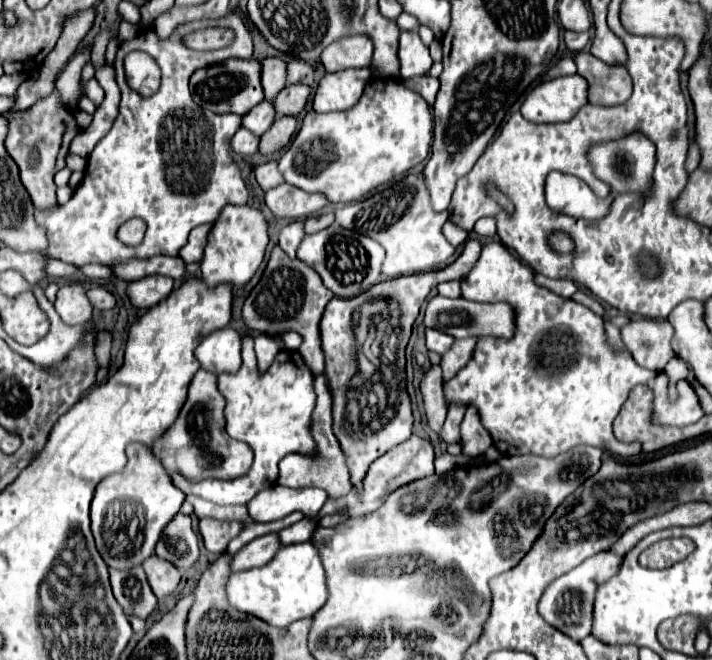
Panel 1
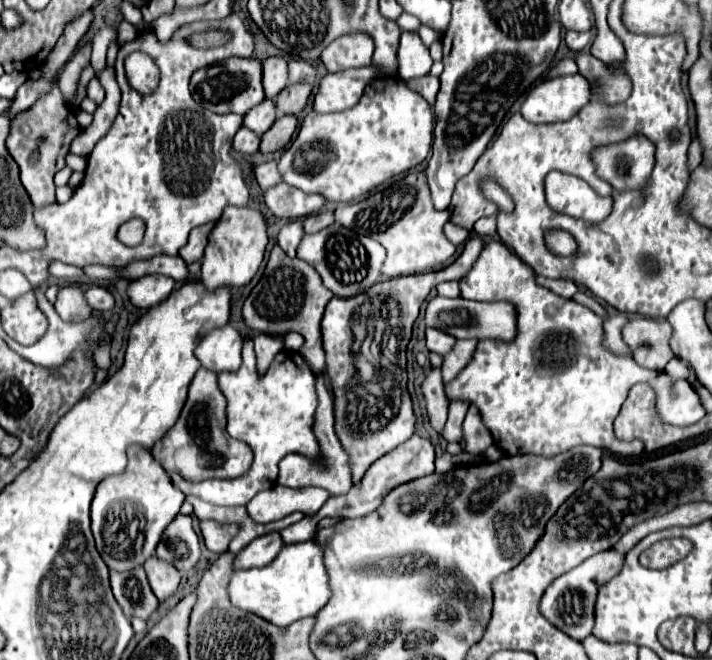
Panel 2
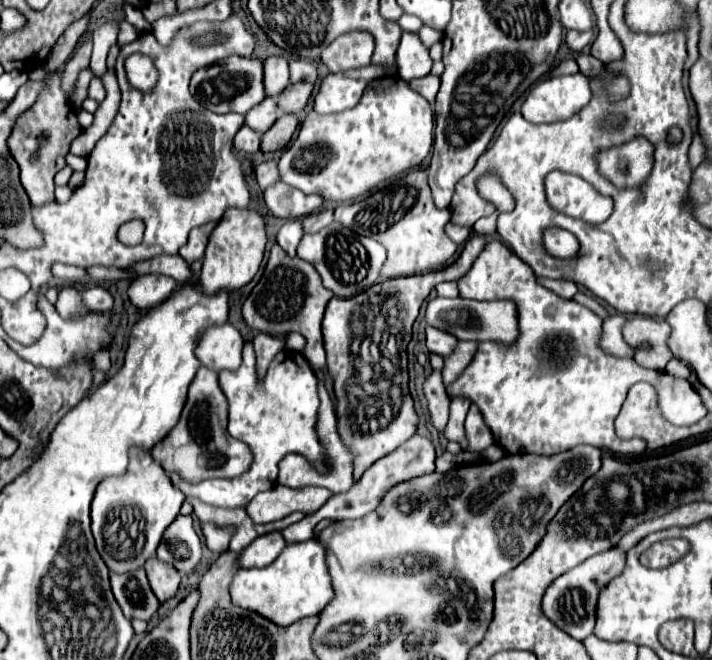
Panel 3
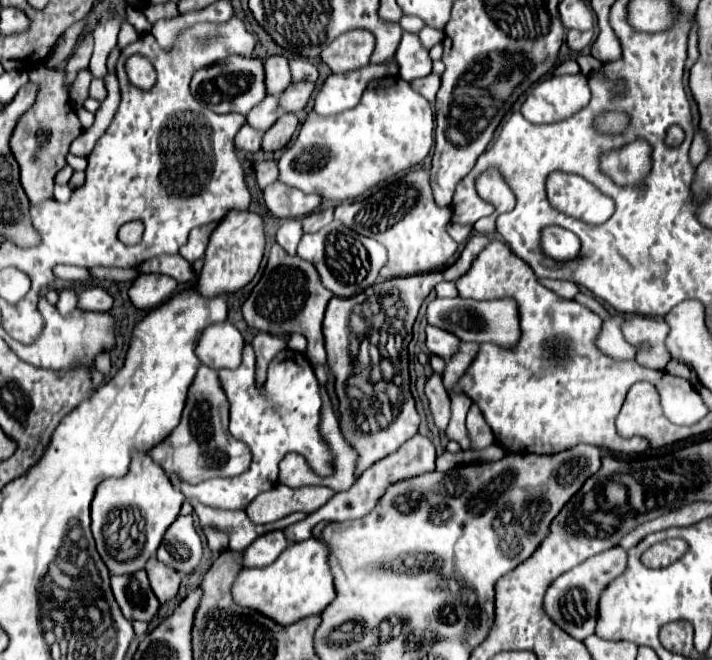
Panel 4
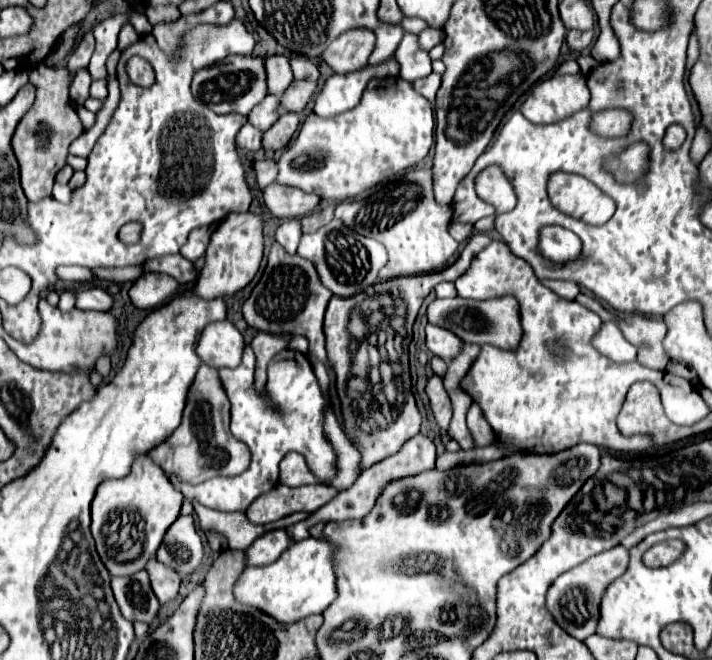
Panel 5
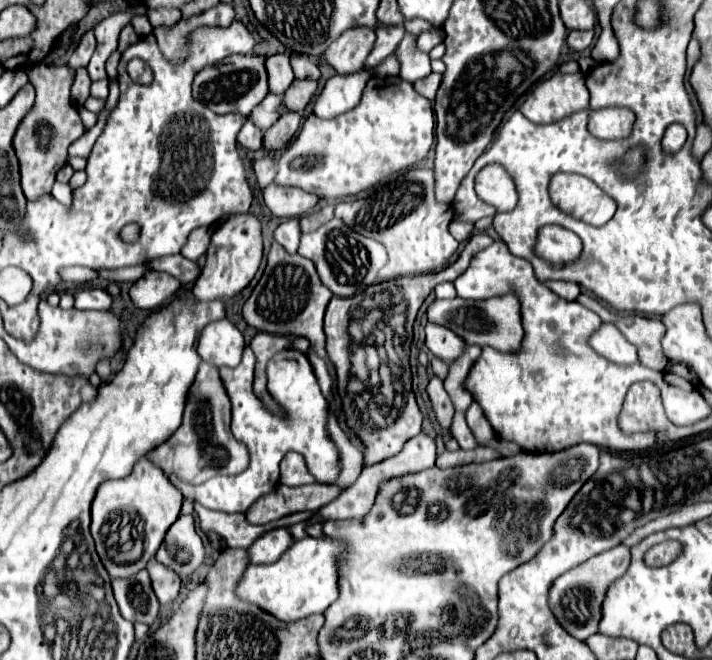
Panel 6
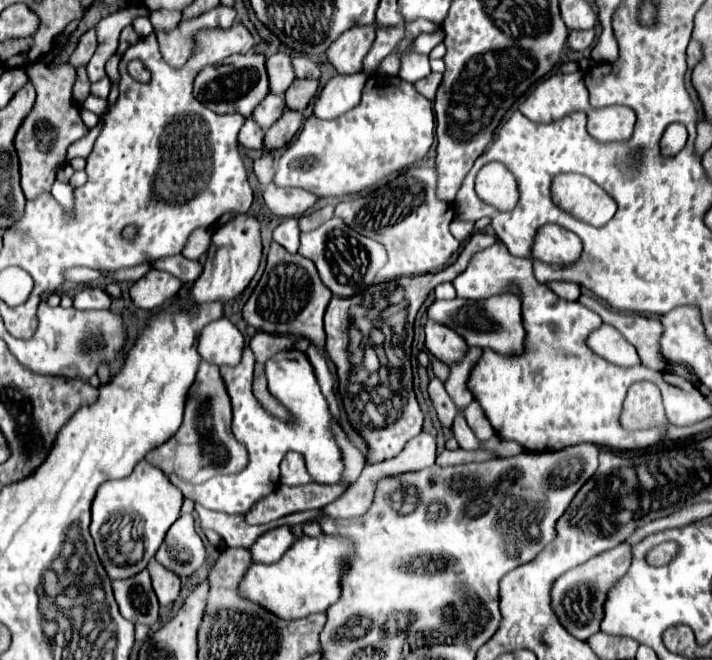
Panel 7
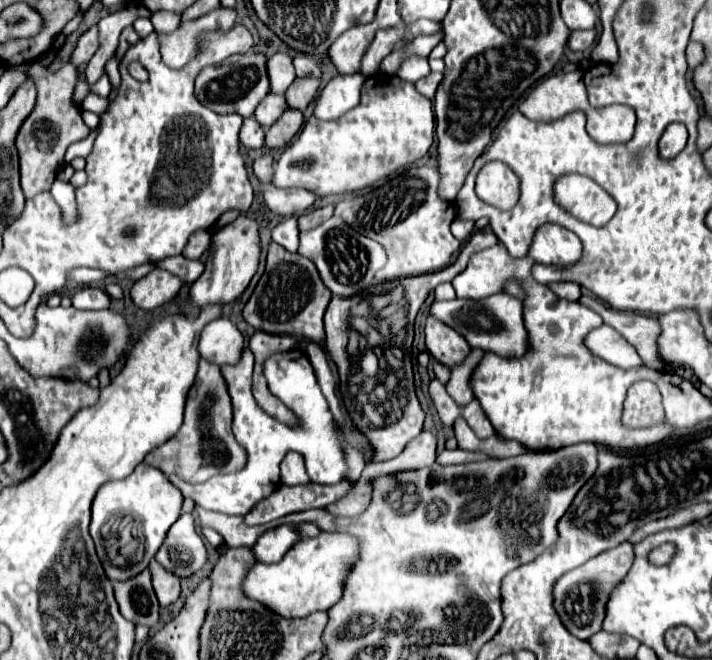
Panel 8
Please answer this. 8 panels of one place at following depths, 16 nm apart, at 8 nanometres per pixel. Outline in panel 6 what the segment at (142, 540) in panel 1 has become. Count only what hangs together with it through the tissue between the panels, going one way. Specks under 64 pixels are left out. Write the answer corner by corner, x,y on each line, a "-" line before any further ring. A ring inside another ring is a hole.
146,456
134,464
132,474
120,480
106,480
100,484
92,502
92,536
96,550
112,578
126,578
146,566
146,562
160,548
166,530
180,516
182,492
170,484
164,472
156,468
-
110,498
124,500
110,506
-
122,504
122,506
120,506

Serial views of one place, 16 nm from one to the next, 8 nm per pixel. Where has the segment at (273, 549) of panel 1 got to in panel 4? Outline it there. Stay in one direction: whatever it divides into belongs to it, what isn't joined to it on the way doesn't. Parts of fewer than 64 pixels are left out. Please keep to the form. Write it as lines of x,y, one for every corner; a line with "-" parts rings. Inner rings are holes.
276,530
276,532
268,532
260,538
256,538
246,550
244,550
244,556
242,556
242,568
252,568
252,566
268,566
272,564
280,552
288,546
288,540
286,536

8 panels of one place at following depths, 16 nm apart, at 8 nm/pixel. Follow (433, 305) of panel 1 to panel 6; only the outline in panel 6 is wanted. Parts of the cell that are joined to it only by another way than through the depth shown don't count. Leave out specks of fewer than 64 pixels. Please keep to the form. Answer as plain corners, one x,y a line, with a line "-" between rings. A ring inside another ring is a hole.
496,296
488,300
464,300
464,298
452,298
452,300
434,300
428,306
428,320
434,324
440,324
444,328
450,328
456,332
466,344
478,344
478,346
492,346
502,352
516,352
520,348
524,330
520,324
520,302
516,296

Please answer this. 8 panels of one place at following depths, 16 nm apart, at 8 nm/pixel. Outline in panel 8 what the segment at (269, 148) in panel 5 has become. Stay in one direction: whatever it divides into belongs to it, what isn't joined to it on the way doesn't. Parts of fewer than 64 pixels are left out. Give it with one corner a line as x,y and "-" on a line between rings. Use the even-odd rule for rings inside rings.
286,110
280,120
276,120
276,124
272,124
268,130
266,130
266,138
264,138
264,144
268,148
284,148
292,138
294,134
300,130
304,122
304,116
300,110

